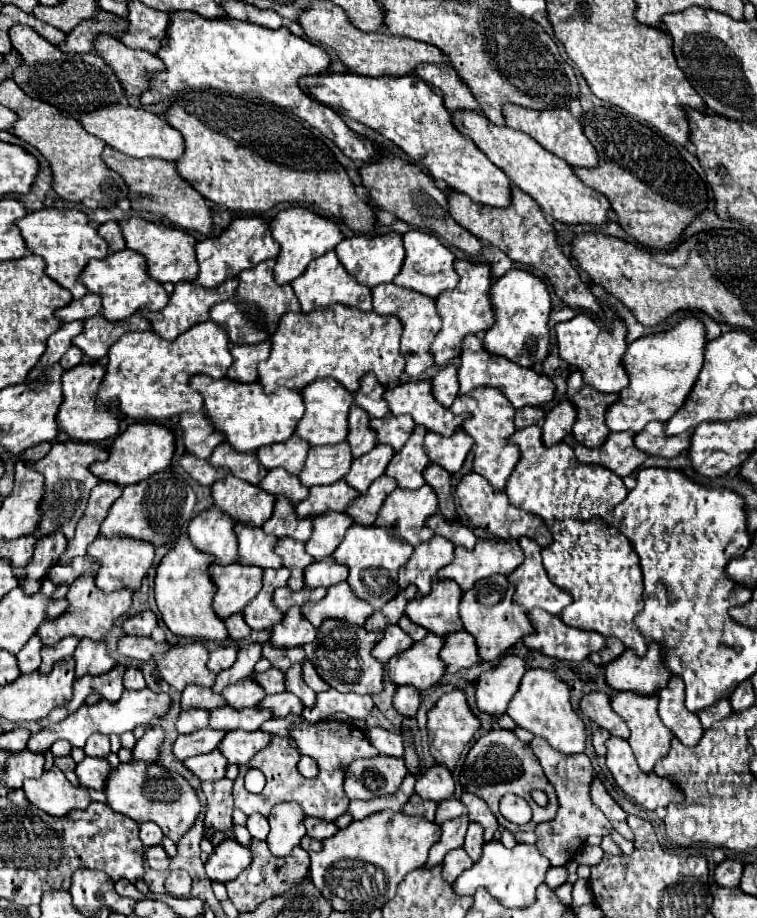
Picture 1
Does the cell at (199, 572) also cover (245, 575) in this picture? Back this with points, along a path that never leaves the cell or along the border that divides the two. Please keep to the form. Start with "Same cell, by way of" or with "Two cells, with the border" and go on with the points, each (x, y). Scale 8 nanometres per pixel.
Two cells, with the border (215, 562), (210, 569), (216, 586), (212, 605), (217, 616), (225, 621)

